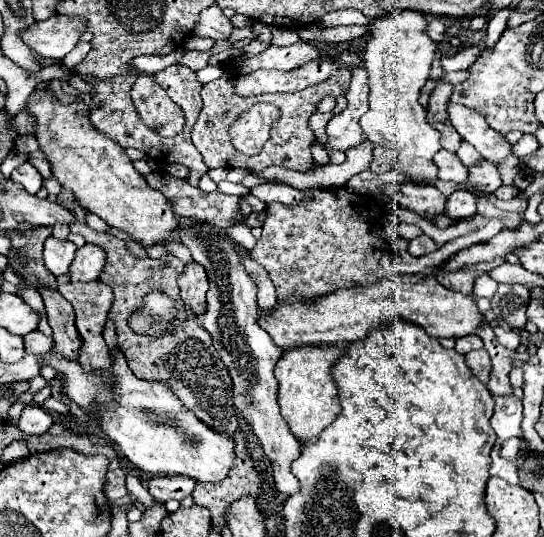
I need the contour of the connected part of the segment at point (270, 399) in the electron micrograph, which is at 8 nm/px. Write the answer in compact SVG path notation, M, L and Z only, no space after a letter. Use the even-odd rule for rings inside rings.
M183 218L179 238L191 250L193 260L207 270L207 312L201 320L201 326L211 334L213 346L217 348L223 364L229 370L229 376L233 380L235 408L243 418L247 418L253 434L263 446L263 452L271 460L277 490L285 496L299 494L299 480L291 472L291 462L299 458L301 444L289 432L287 422L279 414L277 380L273 378L273 368L283 354L283 348L275 346L271 336L259 326L259 310L255 302L257 286L245 272L235 244L225 238L225 230L211 228L207 222Z

